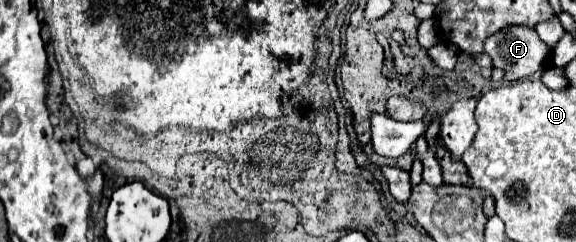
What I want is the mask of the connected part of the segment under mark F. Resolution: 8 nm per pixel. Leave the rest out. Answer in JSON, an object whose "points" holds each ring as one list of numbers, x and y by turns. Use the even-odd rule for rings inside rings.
{"points":[[509,25,485,39,485,53,491,57,493,67,505,69,505,81,513,81,541,69,549,47,537,37,535,29]]}

